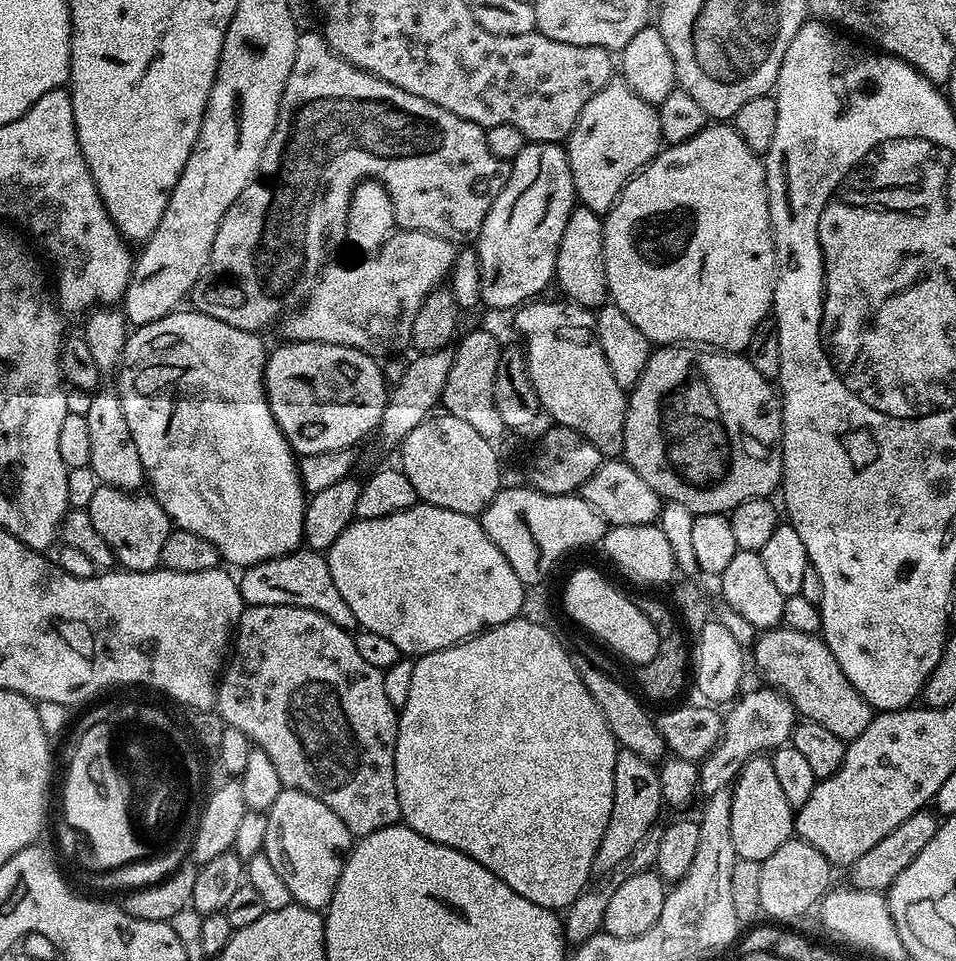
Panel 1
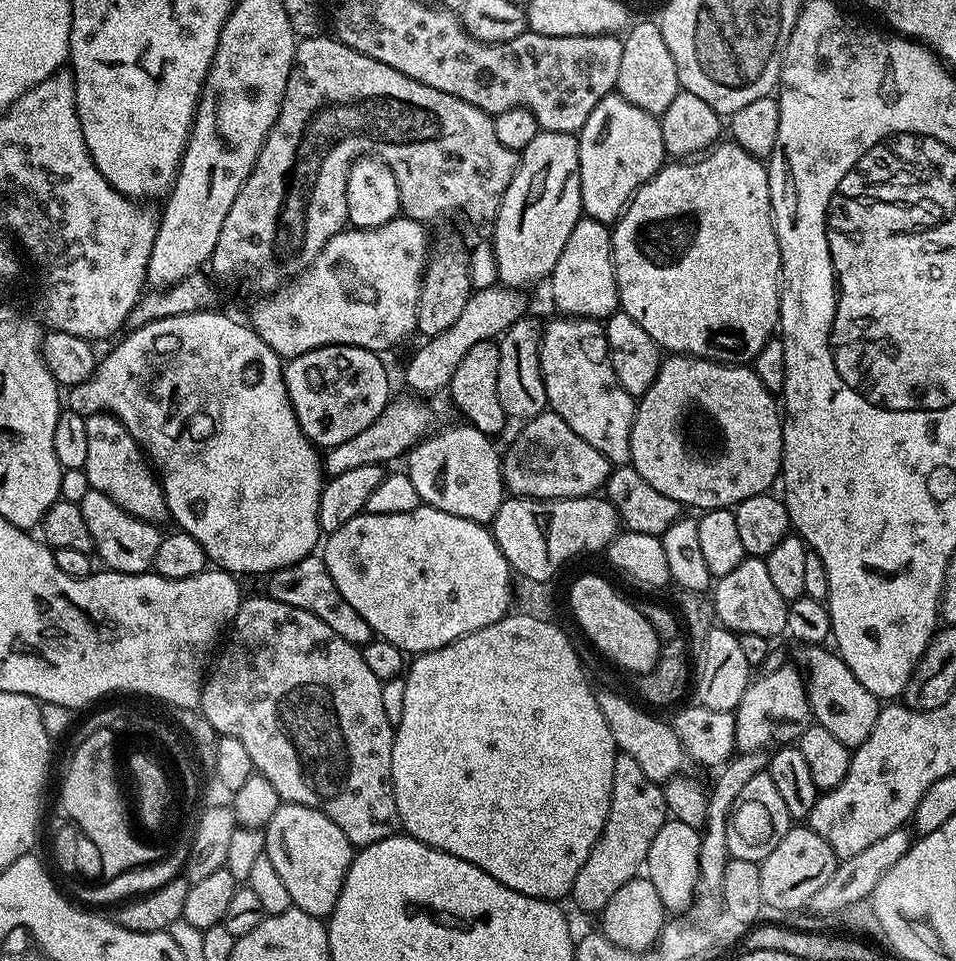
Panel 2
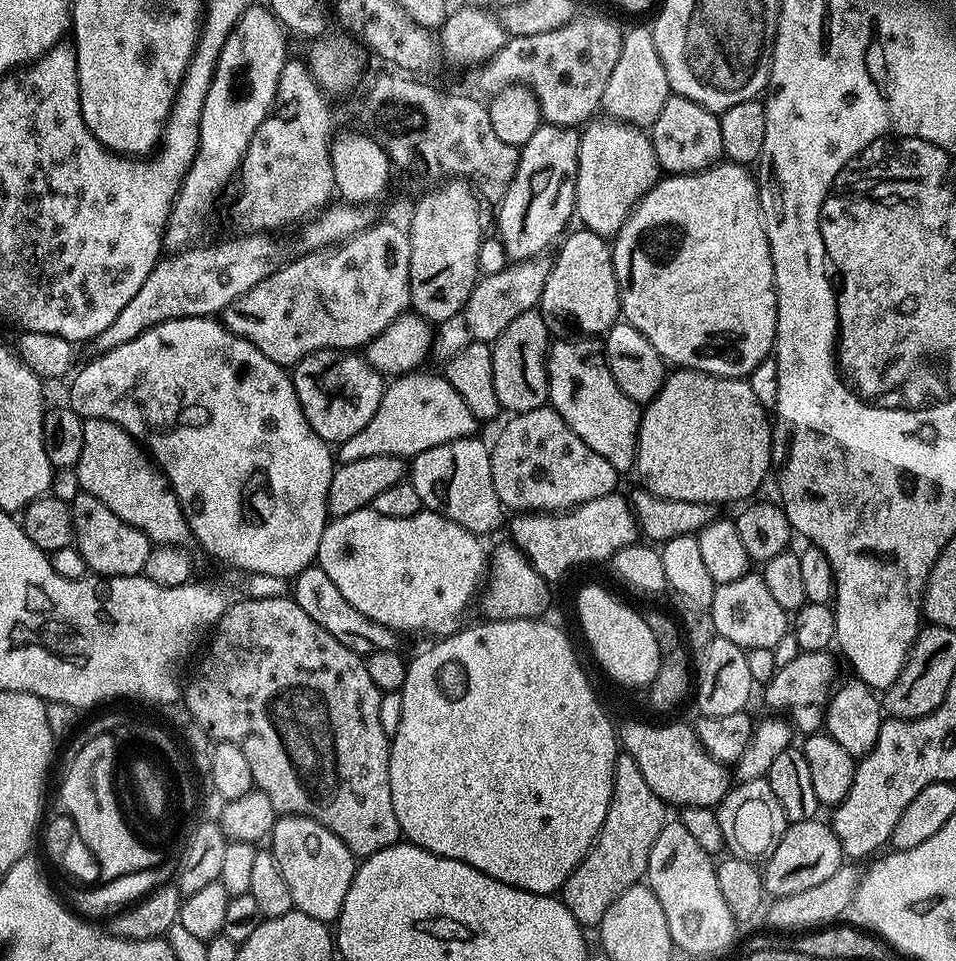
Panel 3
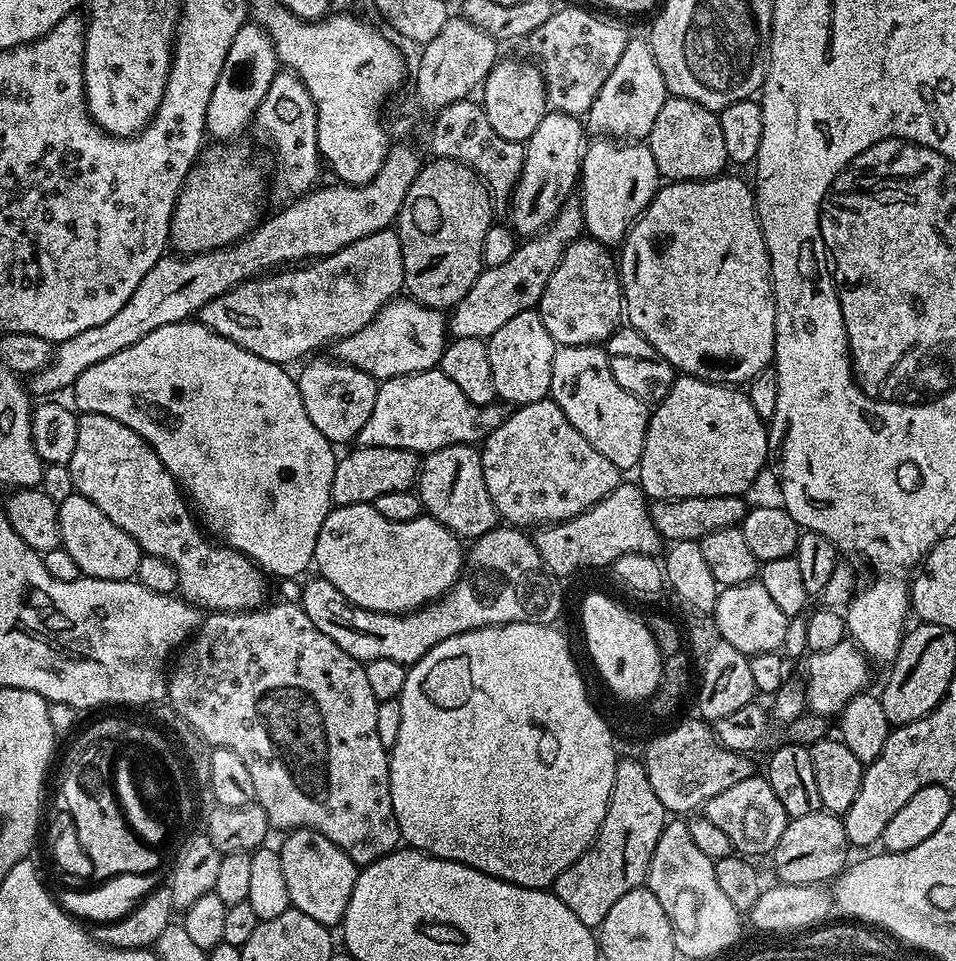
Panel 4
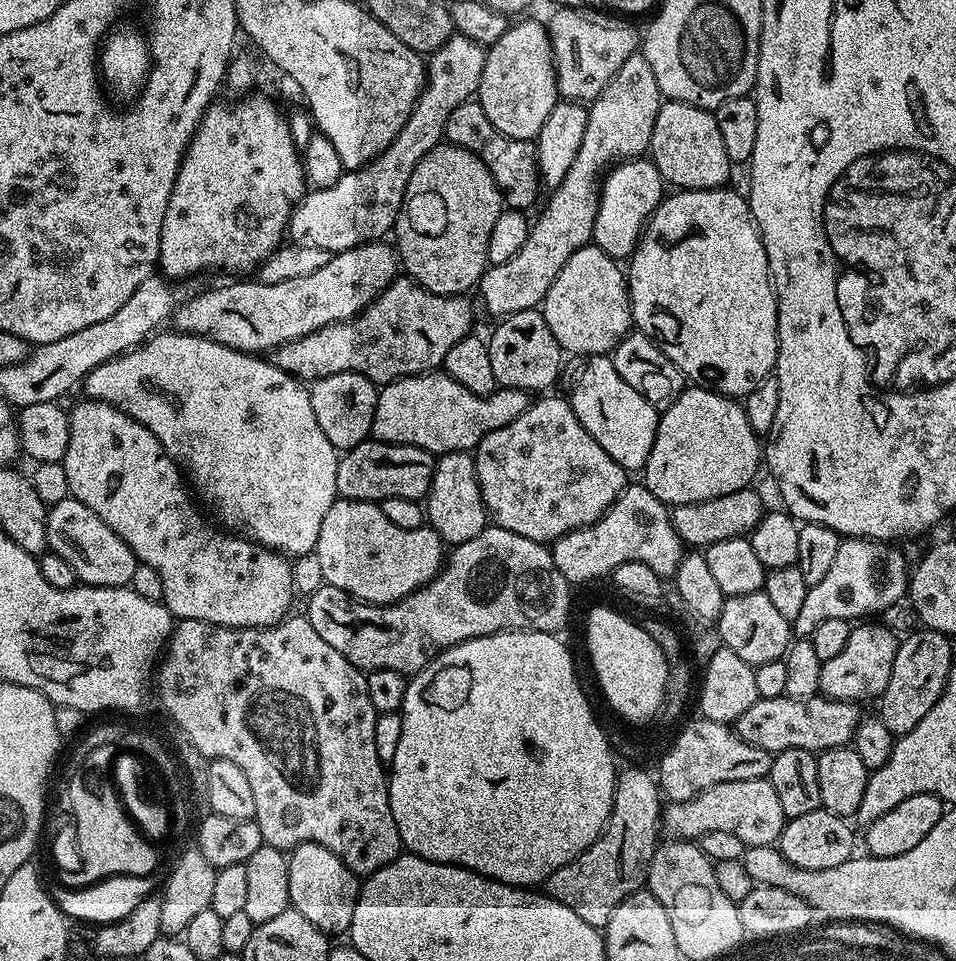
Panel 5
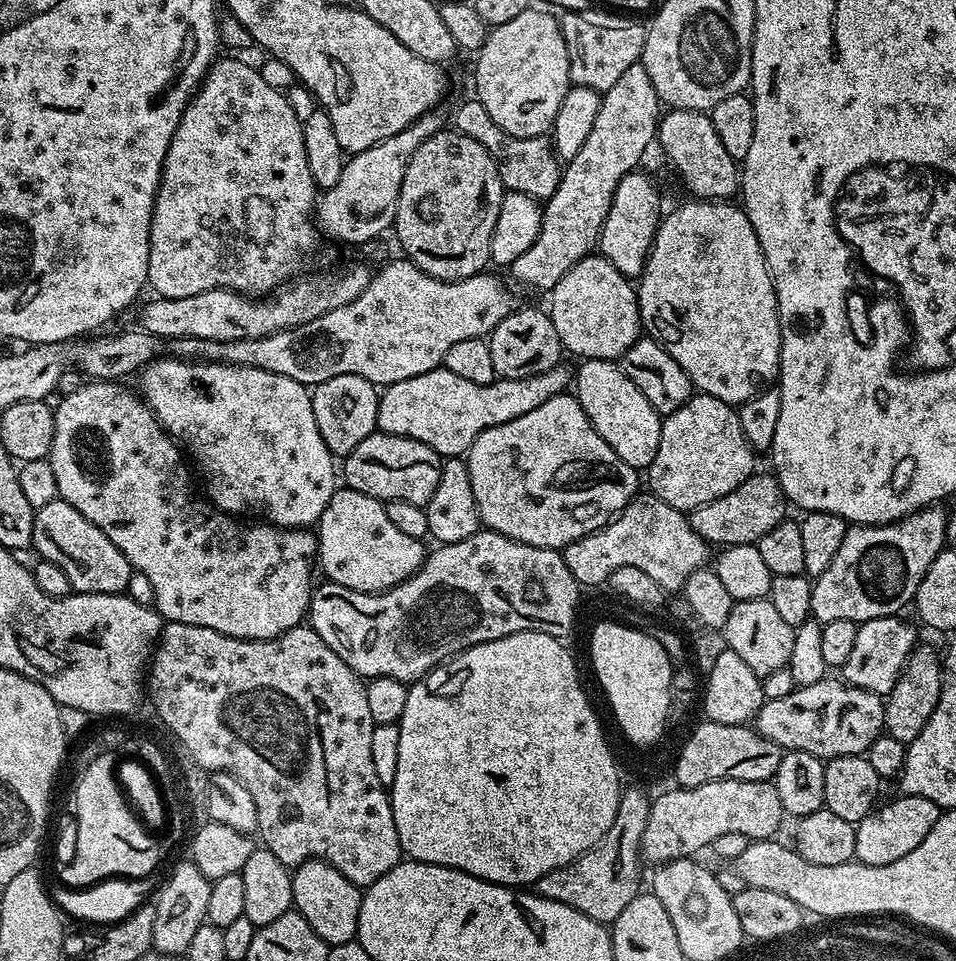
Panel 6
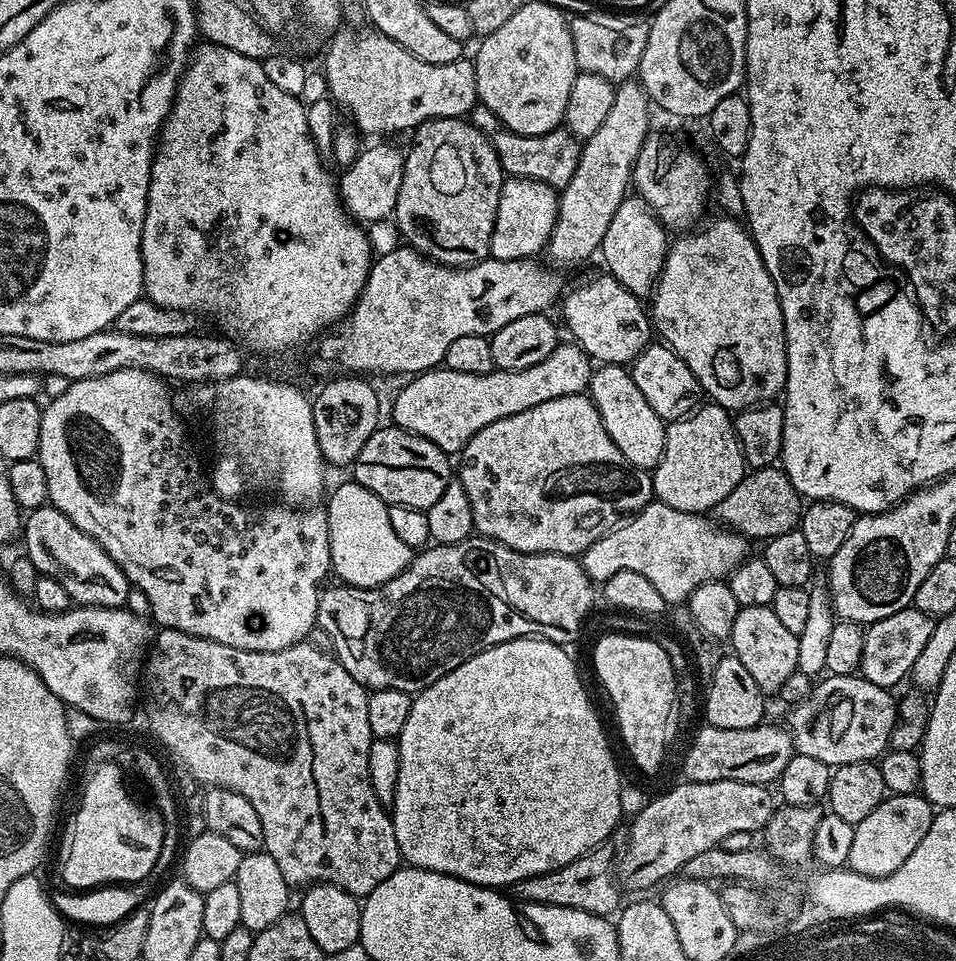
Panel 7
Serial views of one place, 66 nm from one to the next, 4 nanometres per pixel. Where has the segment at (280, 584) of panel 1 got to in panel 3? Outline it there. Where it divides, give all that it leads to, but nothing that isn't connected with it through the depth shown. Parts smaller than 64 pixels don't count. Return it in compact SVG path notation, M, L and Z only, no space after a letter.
M319 566L302 569L294 577L294 584L296 584L296 593L294 593L296 604L302 606L302 610L306 610L306 614L310 614L310 618L314 618L314 622L318 622L318 626L330 630L330 634L334 634L334 638L338 638L338 642L342 642L342 646L361 654L397 647L397 633L366 618L366 614L358 614L358 610L354 610L354 606L350 606L350 602L346 602L346 598L342 598L338 586L334 586L334 582L330 582L330 578L326 578L326 574Z

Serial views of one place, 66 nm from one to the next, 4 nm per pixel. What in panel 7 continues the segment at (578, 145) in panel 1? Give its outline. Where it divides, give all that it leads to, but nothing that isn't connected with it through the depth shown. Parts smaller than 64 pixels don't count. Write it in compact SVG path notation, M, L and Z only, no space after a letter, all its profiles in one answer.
M628 194L618 206L614 218L610 218L610 227L606 229L606 238L602 238L600 243L599 255L604 256L607 275L622 282L626 290L644 298L656 286L669 247L670 236L660 219L639 196Z

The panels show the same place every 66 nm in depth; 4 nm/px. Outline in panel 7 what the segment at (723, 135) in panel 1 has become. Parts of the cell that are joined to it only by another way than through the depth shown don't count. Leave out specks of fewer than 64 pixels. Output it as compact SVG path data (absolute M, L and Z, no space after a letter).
M721 219L712 220L709 224L701 223L695 230L685 231L683 234L677 235L680 236L677 240L675 237L671 241L668 253L664 258L660 276L656 279L656 286L650 293L650 301L652 300L652 308L650 304L650 319L655 335L668 347L676 351L678 358L682 358L682 362L686 362L686 366L690 366L690 370L694 370L694 374L701 386L704 387L705 393L715 403L729 410L743 410L757 407L765 402L775 401L784 391L784 383L788 377L784 319L782 318L782 306L778 298L778 290L762 262L758 246L752 240L752 233L748 231L747 227L739 219Z

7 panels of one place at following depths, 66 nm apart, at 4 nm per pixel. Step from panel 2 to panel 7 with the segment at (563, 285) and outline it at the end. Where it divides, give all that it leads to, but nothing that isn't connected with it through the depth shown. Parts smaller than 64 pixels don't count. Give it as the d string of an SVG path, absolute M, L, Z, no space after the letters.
M601 274L585 284L580 284L572 293L563 297L564 324L571 339L593 361L600 364L631 365L642 354L654 336L649 313L636 296L613 276Z

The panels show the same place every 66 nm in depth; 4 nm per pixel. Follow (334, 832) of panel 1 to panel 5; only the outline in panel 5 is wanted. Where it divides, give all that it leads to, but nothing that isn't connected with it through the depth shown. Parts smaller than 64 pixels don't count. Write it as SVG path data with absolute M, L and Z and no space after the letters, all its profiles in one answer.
M300 844L287 853L287 858L290 870L291 907L296 908L298 914L302 914L310 922L314 922L314 926L318 926L318 930L322 930L325 936L335 938L341 935L343 937L348 931L350 922L354 922L354 906L360 897L361 881L348 869L346 862L342 862L338 854L326 850L326 846Z

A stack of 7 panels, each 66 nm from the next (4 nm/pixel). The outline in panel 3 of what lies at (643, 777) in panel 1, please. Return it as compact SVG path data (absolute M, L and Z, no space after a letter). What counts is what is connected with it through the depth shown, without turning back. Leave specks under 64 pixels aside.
M626 754L617 755L612 797L606 810L604 825L596 835L591 850L566 878L562 889L564 905L568 907L570 914L574 914L579 924L599 926L614 898L645 879L654 838L658 838L666 823L664 811L664 801L658 798L658 794L654 794L654 790L650 790L646 778L642 778L642 770L638 770L638 762L634 762L634 758Z

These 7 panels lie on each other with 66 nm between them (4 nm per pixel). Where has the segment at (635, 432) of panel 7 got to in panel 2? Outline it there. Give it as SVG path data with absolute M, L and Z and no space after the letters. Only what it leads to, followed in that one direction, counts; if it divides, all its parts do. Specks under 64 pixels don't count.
M556 318L543 325L540 334L540 369L548 395L548 408L556 412L594 450L598 450L613 466L624 466L632 459L630 454L630 430L636 417L637 401L618 382L608 360L608 343L604 337L604 324L598 320Z

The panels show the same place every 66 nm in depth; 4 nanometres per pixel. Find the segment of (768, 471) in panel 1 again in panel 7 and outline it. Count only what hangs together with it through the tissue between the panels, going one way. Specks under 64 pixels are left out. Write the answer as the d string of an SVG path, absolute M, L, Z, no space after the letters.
M704 402L692 415L673 420L665 427L662 458L651 473L655 499L689 514L708 514L719 506L746 471L732 421L729 409Z

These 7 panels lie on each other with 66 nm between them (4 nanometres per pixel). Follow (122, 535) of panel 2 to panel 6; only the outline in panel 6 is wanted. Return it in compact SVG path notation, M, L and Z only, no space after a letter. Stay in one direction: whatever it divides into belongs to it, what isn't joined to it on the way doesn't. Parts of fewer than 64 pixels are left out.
M59 498L35 509L35 514L32 539L32 548L37 552L35 555L46 562L54 562L54 566L58 566L58 570L70 578L73 593L114 596L127 589L134 569L126 554L122 554L122 550L118 550L118 546L114 546L114 542L110 542L110 538L106 538L106 534L102 534L94 522L90 522L90 518L78 514L70 502Z

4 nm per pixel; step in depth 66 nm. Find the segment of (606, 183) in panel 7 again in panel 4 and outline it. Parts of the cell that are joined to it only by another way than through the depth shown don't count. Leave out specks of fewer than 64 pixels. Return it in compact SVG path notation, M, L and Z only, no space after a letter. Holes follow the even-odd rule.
M631 37L626 49L622 50L622 58L618 58L618 66L610 70L610 78L602 82L602 90L598 90L598 98L594 98L594 106L590 106L586 113L587 131L596 132L592 134L600 138L615 138L621 142L643 141L654 126L658 110L669 97L662 70L658 70L658 62L654 62L651 45L645 39ZM566 202L560 207L551 224L535 238L528 238L517 247L516 253L502 266L485 267L470 290L460 299L450 316L450 332L455 338L487 338L494 330L506 326L514 314L531 312L537 307L546 290L550 274L558 266L568 244L581 239L584 215L579 203Z

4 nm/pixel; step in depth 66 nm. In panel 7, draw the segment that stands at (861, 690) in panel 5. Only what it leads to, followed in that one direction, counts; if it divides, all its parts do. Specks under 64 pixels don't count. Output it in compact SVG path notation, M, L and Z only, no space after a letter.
M909 606L898 610L898 614L890 614L890 618L882 618L867 625L864 629L859 675L864 676L866 682L874 682L874 686L889 690L895 689L895 684L907 681L918 654L922 654L926 642L930 642L933 623L933 617L915 606Z

